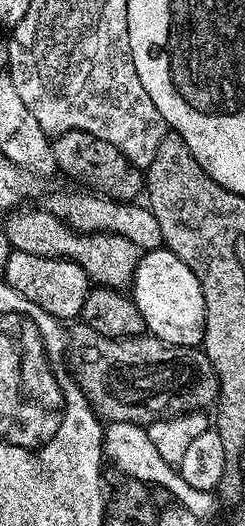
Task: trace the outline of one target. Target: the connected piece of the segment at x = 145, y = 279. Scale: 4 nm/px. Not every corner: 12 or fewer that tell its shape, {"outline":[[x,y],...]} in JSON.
{"outline":[[171,249],[139,256],[132,296],[146,333],[201,346],[200,279]]}

